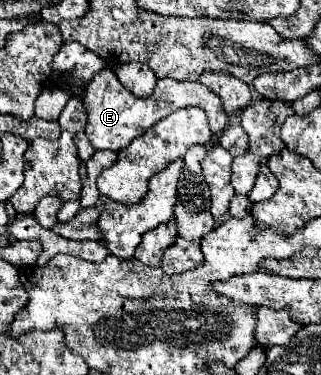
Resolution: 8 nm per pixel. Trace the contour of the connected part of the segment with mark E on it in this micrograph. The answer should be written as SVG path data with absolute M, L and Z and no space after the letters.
M104 67L94 75L94 79L84 91L84 107L88 113L88 123L84 131L94 149L112 149L112 151L124 149L126 145L130 145L134 137L142 135L152 125L162 121L166 115L184 107L202 109L210 121L210 131L214 135L220 133L228 123L228 115L222 107L222 99L218 99L218 95L208 91L208 87L202 87L200 81L176 81L164 77L158 79L156 89L146 99L138 99L132 95L132 91L126 91L126 87L122 87L112 67Z

